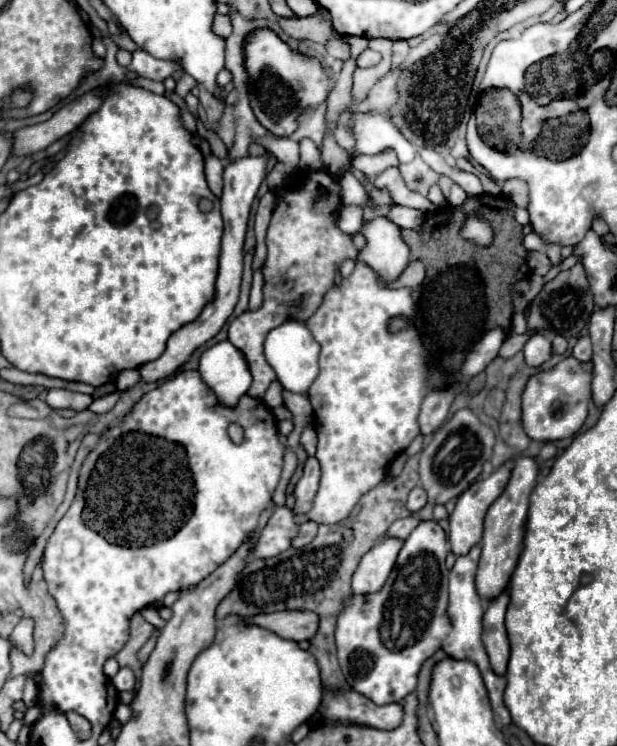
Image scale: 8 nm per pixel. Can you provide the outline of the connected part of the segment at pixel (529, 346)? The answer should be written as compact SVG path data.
M534 333L524 345L524 357L530 367L540 367L552 355L552 343L544 333Z

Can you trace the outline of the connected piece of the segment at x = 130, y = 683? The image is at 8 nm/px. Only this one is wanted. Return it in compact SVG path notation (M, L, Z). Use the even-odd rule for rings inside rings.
M120 667L120 671L116 673L116 676L111 680L114 682L118 691L128 691L134 687L136 683L136 677L134 677L134 671L128 669L128 667Z

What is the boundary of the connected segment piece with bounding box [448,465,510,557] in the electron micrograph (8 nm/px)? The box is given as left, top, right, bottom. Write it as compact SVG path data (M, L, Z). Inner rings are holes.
M502 465L500 469L496 469L488 479L476 481L472 483L472 487L468 487L468 491L464 491L458 501L456 501L456 509L450 515L450 529L448 529L448 541L450 541L450 549L456 557L466 555L480 539L482 539L482 523L484 523L484 515L488 511L488 507L494 503L494 499L504 491L506 483L510 477L510 469L508 465Z

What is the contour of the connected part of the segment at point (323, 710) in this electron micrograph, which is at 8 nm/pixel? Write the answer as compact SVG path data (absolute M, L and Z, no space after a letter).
M324 691L318 713L330 723L364 723L374 729L396 729L404 719L404 707L400 703L376 705L356 691L340 691L340 695L328 695Z

